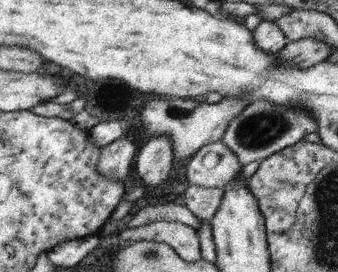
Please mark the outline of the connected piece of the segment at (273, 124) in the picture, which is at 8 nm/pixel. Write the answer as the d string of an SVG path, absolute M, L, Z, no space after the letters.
M259 102L247 105L237 117L232 119L221 141L245 167L251 162L261 162L286 147L294 146L303 140L303 136L311 132L316 132L316 123L306 111L299 108L278 108L270 103Z

